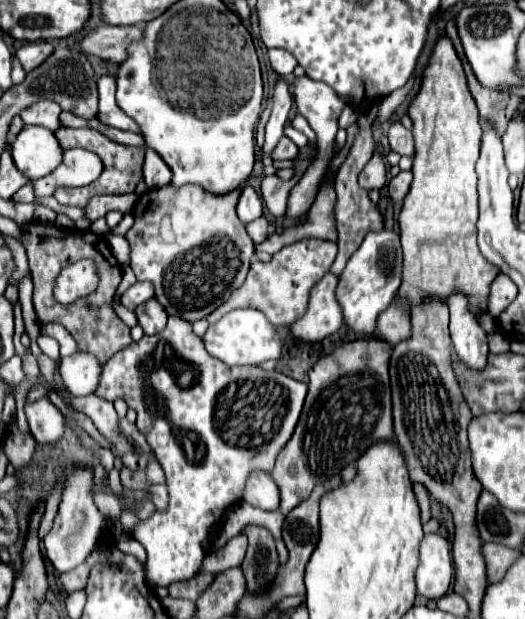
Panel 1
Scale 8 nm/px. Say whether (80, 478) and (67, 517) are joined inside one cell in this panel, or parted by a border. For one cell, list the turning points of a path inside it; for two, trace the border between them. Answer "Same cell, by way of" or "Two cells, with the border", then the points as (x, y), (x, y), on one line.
Same cell, by way of (73, 498)

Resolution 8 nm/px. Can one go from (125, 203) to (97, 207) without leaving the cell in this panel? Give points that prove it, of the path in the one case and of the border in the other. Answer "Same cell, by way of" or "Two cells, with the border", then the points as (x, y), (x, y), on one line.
Same cell, by way of (101, 202)

